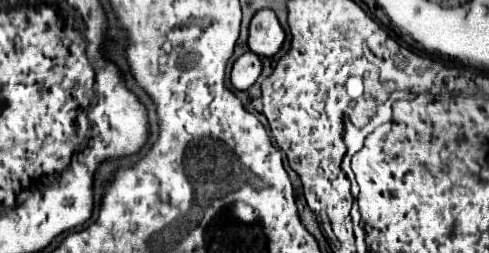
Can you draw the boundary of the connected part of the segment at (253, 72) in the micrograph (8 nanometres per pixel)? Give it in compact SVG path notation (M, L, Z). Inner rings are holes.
M246 52L234 62L230 80L232 80L232 86L236 90L248 90L258 80L260 74L262 74L260 56L256 56L254 52Z

